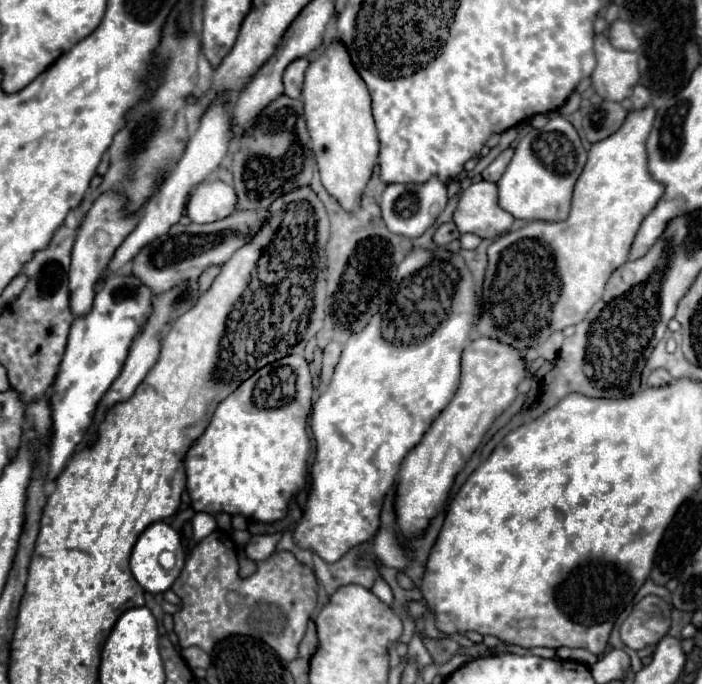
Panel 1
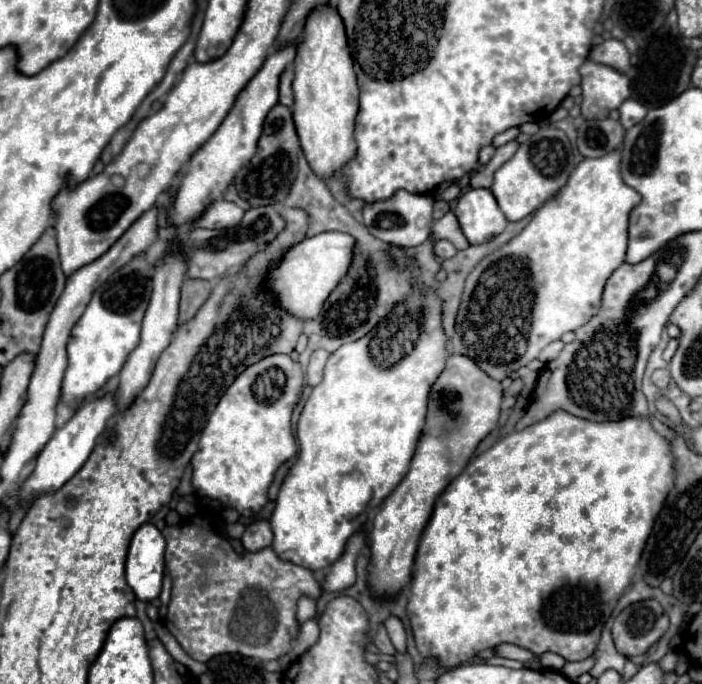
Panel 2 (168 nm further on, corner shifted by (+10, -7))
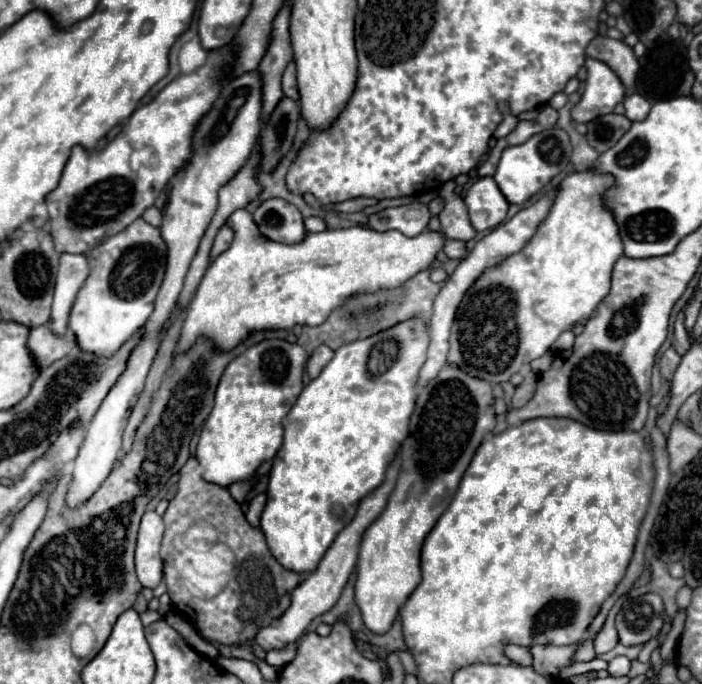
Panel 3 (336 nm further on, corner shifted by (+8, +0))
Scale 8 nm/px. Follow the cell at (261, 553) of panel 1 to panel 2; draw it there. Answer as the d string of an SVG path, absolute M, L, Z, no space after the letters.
M259 520L259 522L253 522L247 526L243 538L243 548L249 550L249 552L257 552L257 550L263 550L263 548L269 548L271 542L273 542L273 530L271 530L271 524L267 520Z

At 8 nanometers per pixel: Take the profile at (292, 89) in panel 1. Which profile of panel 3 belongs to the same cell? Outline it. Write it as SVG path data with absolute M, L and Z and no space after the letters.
M291 61L287 67L285 67L285 73L283 73L283 93L291 99L299 99L299 91L297 91L297 81L295 81L295 63Z

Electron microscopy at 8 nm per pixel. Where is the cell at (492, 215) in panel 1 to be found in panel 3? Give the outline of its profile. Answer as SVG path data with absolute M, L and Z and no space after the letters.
M481 177L475 181L467 195L465 205L469 209L469 219L475 231L487 231L505 221L509 203L499 191L493 177Z

